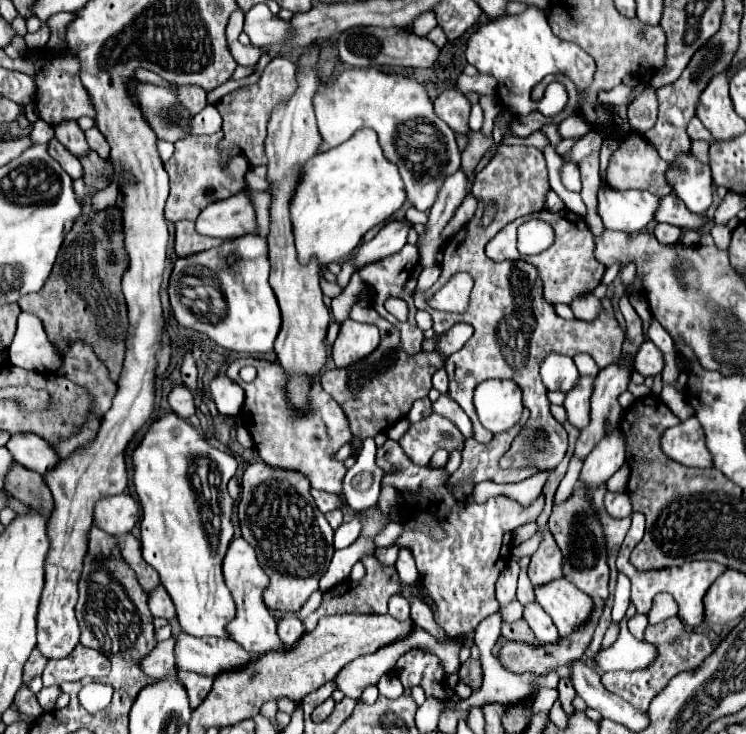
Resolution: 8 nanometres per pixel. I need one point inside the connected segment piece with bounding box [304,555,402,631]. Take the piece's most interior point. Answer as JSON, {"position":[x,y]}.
{"position":[372,591]}

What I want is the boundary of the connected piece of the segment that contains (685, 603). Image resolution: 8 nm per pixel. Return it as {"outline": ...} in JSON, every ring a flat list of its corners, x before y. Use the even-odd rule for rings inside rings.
{"outline":[[632,513,632,525,630,525,630,531,628,531,622,547,620,547,616,567,618,567,618,571,628,575,628,579,632,581,630,601,634,603,636,613,648,613,650,607,652,607,654,595,670,593,674,597,674,601,678,603,678,617,682,619,682,623,690,625,690,627,698,627,704,621,704,603,702,603,702,599,704,599,708,587,714,583,714,579,726,567,720,565,720,563,714,563,714,561,690,561,690,563,684,563,682,567,670,567,670,569,660,569,660,571,638,571,628,563,628,557,630,557,634,545,638,545,638,537,642,537,642,535,644,535,644,515,642,513]]}

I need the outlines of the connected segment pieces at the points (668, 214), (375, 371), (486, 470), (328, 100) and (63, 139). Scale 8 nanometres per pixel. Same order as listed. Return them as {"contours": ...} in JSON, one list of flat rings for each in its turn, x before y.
{"contours":[[[666,195,660,201,660,209,656,211,656,221,658,223,670,223,680,229,700,229,708,223,708,215,694,215,692,211,682,205,682,201,676,195]],[[364,299,352,307,350,317,354,321,376,325,380,329,382,341,378,345,378,349,372,355,368,355,366,359,356,361,344,369,324,371,320,375,320,383,338,403,342,403,342,409,346,411,346,415,350,419,352,435,366,439,366,437,376,437,382,431,388,431,400,417,408,415,408,411,416,399,428,397,428,391,432,389,430,379,438,369,444,369,446,355,442,355,436,349,430,353,422,351,416,355,406,355,400,349,398,329,394,325,390,325,386,319,382,319,374,311,374,307]],[[527,408,523,409,522,417,520,421,507,432,498,433,494,435,494,439,486,445,474,441,474,439,468,439,466,445,464,445,464,451,462,451,462,465,458,471,454,471,450,475,450,483,460,483,462,479,470,479,470,483,480,483,480,481,494,481,494,483,512,483,512,481,524,481,526,477,532,477,538,473,538,467,534,465,528,465,528,467,520,467,520,469,506,469,502,471,498,467,498,459,501,458,504,453,510,448,511,443,515,437,519,434,525,423,530,416,530,412]],[[350,67,334,77,332,83,318,87,318,93,314,95,314,111,322,135,322,147,318,153,348,141,358,129,374,129,386,159,398,165,406,187,406,199,418,211,426,211,434,205,442,179,460,167,456,133,434,113,426,89,412,77,384,73,376,67]],[[64,121,60,125,54,125,56,131,56,139,74,155,74,157,82,157,86,155,86,151,90,151,84,131,78,127,76,121]]]}

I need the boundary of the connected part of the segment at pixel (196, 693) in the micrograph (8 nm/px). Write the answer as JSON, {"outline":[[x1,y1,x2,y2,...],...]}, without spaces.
{"outline":[[178,671,178,677,182,677,182,681,184,681,184,687,186,687,186,693,190,699,190,707,196,709,198,703,202,703,202,699,210,693,214,679,202,677,196,673,186,673,186,671]]}

